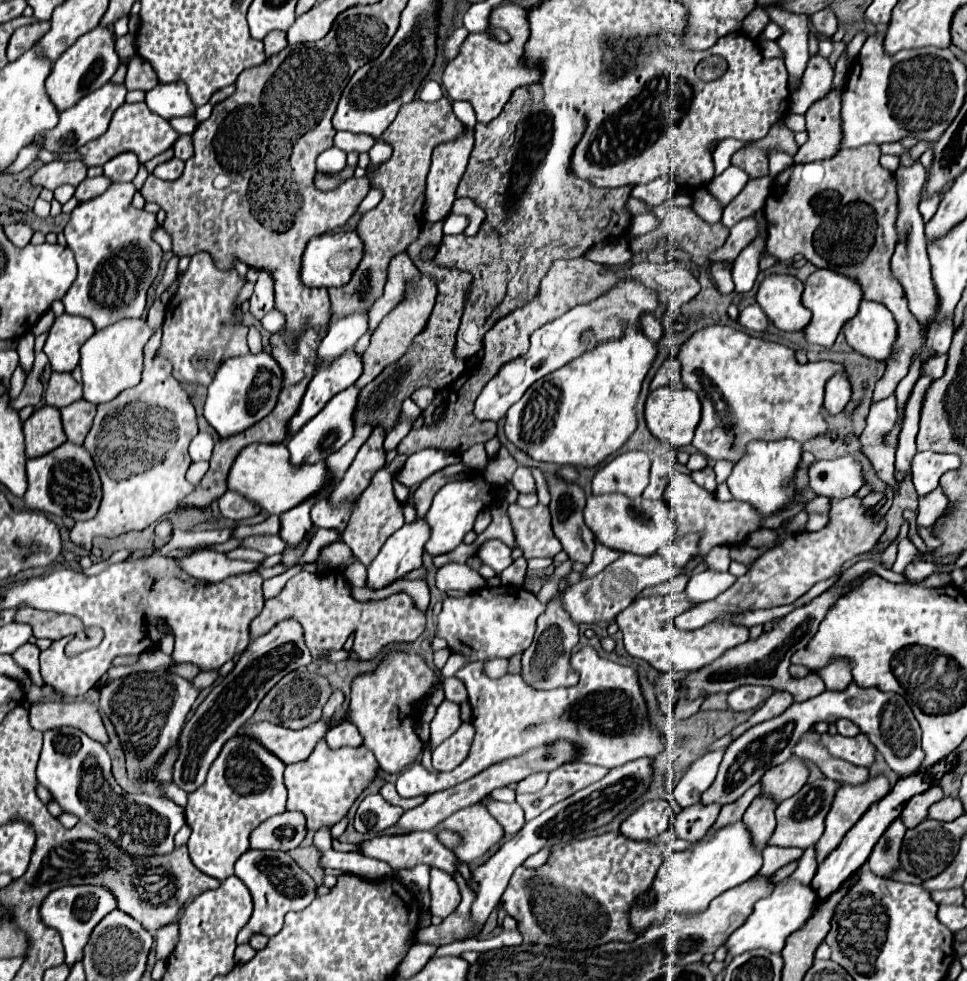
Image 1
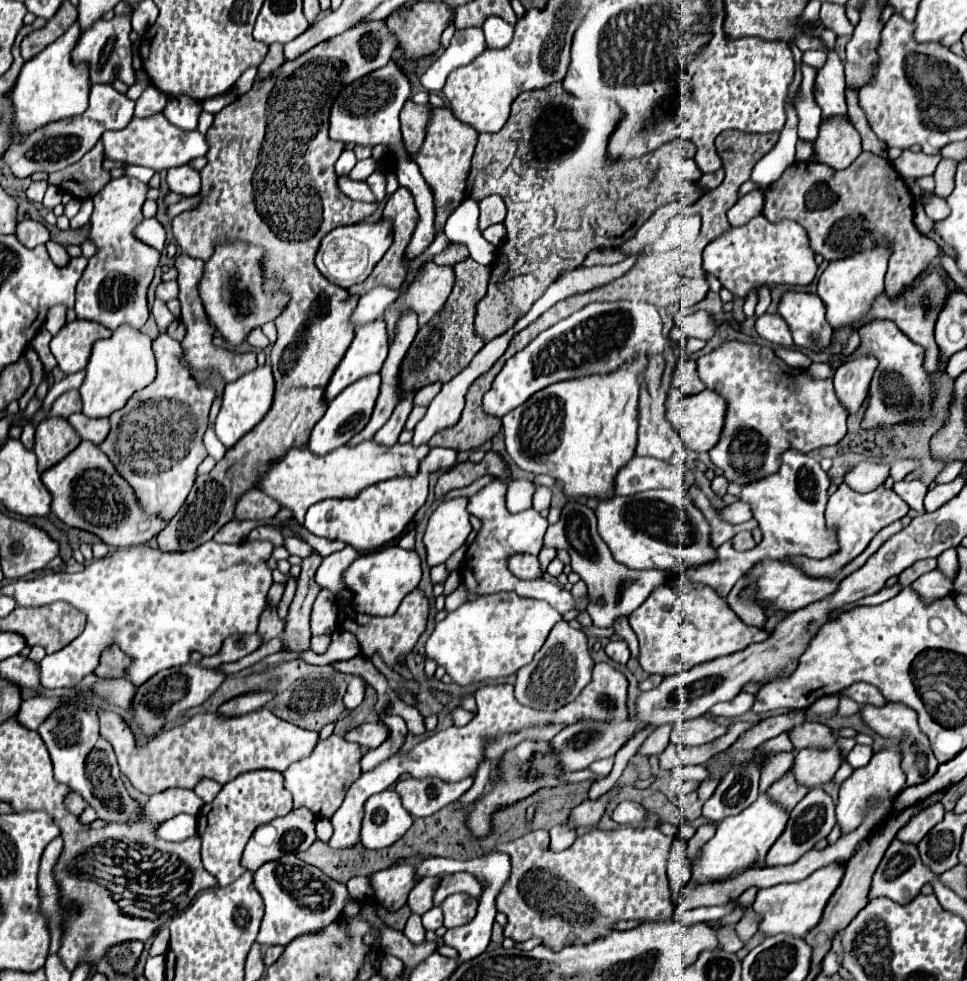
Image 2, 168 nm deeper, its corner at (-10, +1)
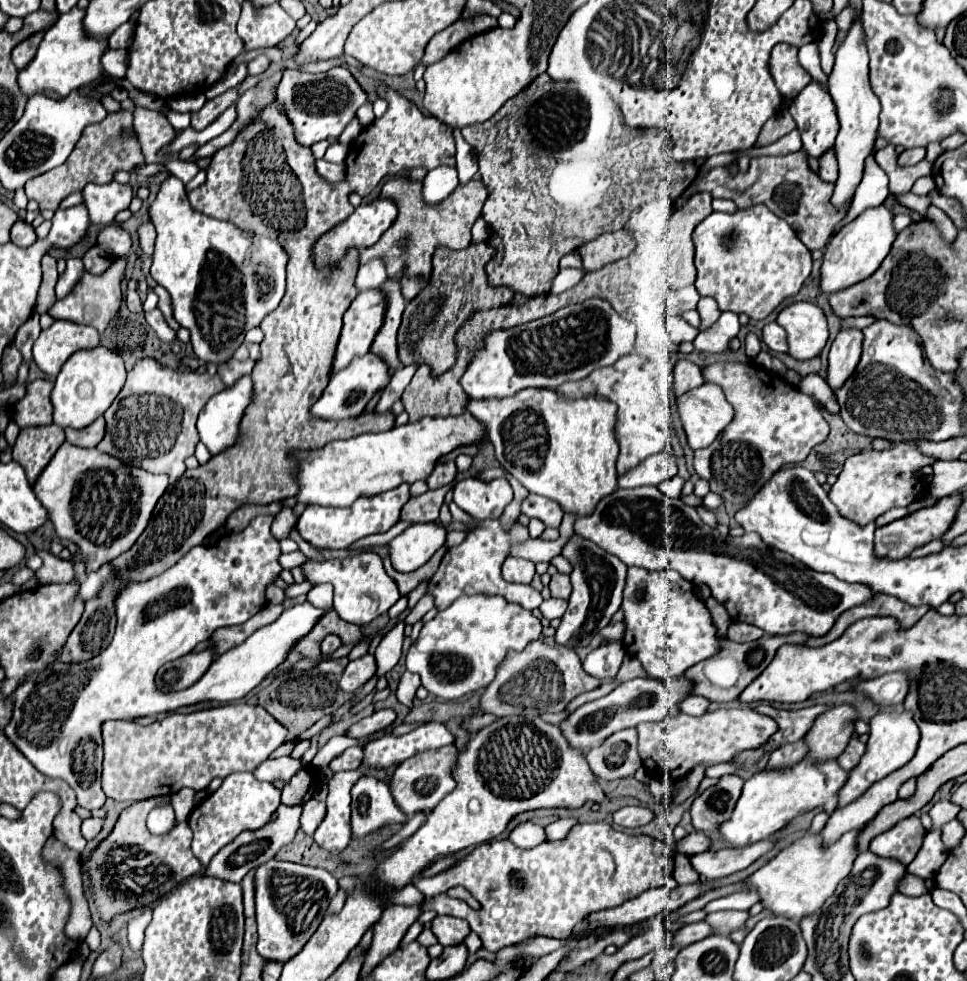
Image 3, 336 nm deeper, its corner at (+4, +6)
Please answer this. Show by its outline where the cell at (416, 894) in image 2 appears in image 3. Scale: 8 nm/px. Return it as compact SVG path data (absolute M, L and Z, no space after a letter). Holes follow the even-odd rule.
M599 821L599 823L579 823L571 829L567 839L545 841L533 849L519 849L509 839L485 843L477 847L471 855L461 859L455 867L447 869L445 873L417 879L415 887L427 897L429 909L437 909L439 915L465 919L471 925L471 931L477 933L479 939L483 941L483 947L491 953L497 953L499 949L517 945L529 937L567 939L571 935L571 929L581 921L581 917L593 911L613 909L617 905L623 905L631 897L641 895L645 889L665 885L669 867L671 867L671 851L663 841L645 835L641 837L627 835L615 829L613 825ZM445 885L463 885L479 901L481 909L473 911L465 901L447 897Z

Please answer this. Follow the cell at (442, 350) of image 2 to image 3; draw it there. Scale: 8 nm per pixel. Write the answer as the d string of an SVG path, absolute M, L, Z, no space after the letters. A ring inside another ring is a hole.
M471 243L465 249L453 251L449 247L437 247L431 259L431 281L429 285L407 303L401 329L397 333L397 349L399 361L403 365L411 363L427 363L433 375L445 373L455 361L455 331L461 321L469 319L479 309L491 309L499 305L511 303L515 291L503 285L491 287L487 285L485 265L495 255L495 249L489 243ZM421 351L421 357L419 357Z

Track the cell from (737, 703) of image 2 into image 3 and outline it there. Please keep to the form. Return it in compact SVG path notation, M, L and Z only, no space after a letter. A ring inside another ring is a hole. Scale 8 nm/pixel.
M689 695L685 697L685 705L681 705L681 713L687 713L687 715L703 715L709 707L709 701L705 697L699 697L699 695Z

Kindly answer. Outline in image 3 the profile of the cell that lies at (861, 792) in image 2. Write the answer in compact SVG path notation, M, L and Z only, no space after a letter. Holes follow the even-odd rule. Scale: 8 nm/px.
M903 711L903 713L879 713L879 715L875 715L871 719L871 733L869 733L869 743L867 743L867 753L863 755L861 763L849 773L849 779L847 779L845 787L839 791L839 807L849 805L857 797L861 797L861 793L865 793L865 789L869 789L869 785L877 783L879 779L887 777L895 769L899 769L901 765L911 761L913 753L917 751L919 737L921 737L921 733L919 733L917 723L913 721L913 713Z

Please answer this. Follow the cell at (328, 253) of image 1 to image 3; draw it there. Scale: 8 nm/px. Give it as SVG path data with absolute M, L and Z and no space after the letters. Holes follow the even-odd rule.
M377 197L367 205L359 205L355 209L355 213L341 225L337 225L335 229L331 229L329 233L325 233L317 243L315 243L315 263L321 267L331 267L335 265L347 249L355 247L355 249L365 249L371 247L379 241L379 237L393 225L393 221L397 219L397 205L393 199L387 197Z

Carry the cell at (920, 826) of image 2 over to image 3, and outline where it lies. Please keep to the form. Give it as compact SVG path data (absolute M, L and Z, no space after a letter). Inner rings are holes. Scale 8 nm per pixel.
M917 815L907 817L905 821L899 821L893 829L885 831L883 835L877 835L869 843L869 851L877 853L877 857L885 859L897 859L903 865L909 865L915 855L919 853L923 845L925 829Z

